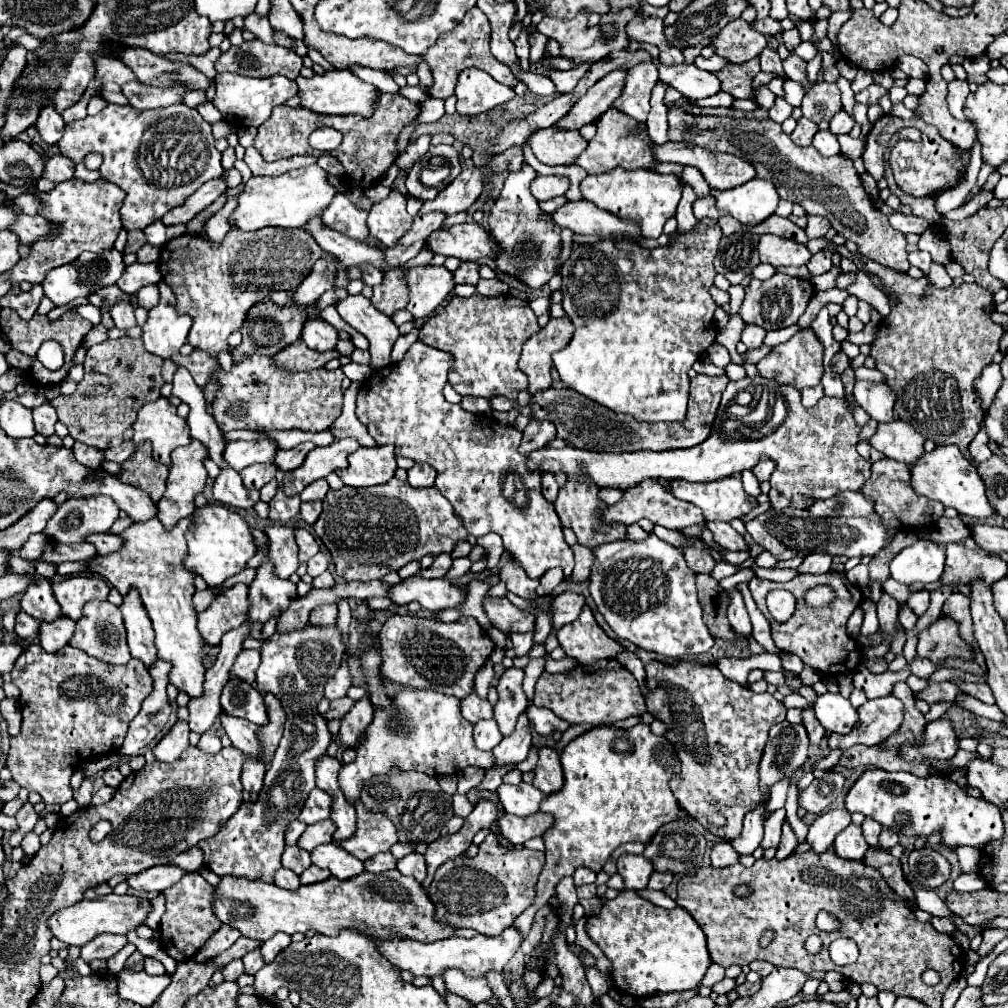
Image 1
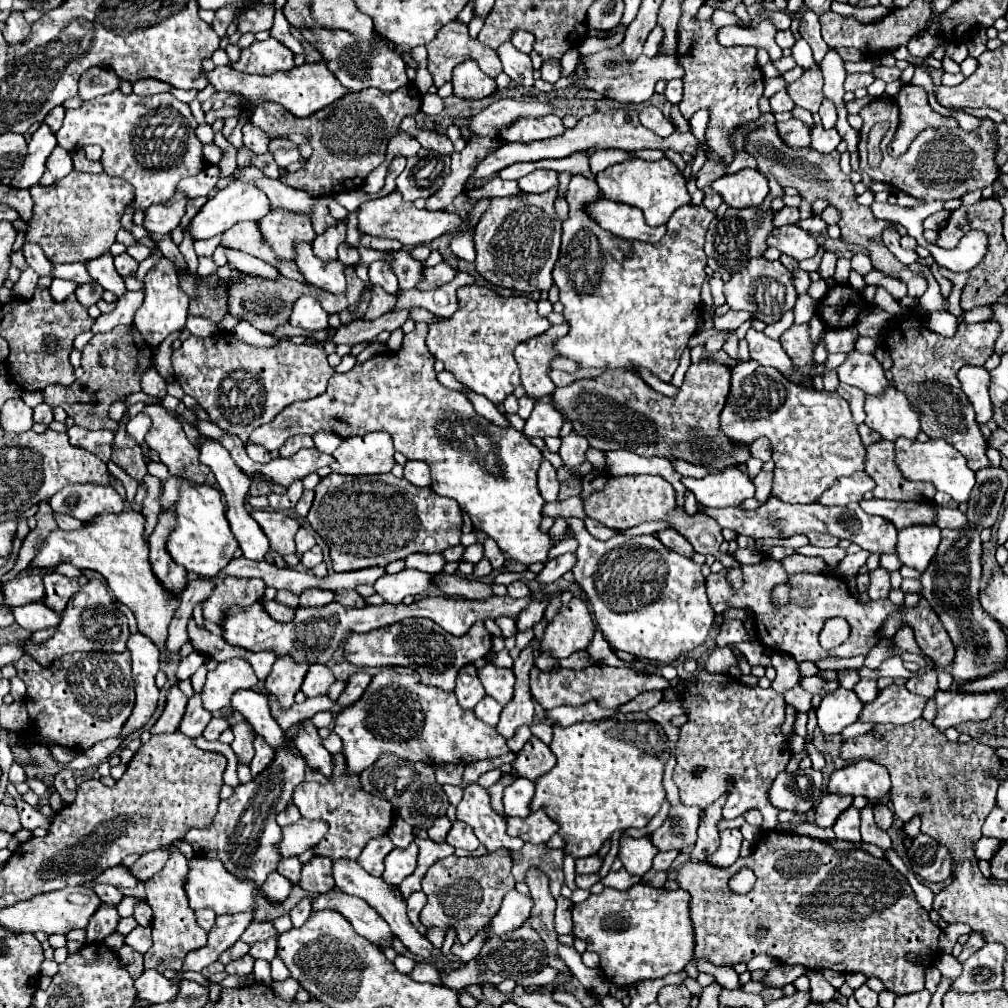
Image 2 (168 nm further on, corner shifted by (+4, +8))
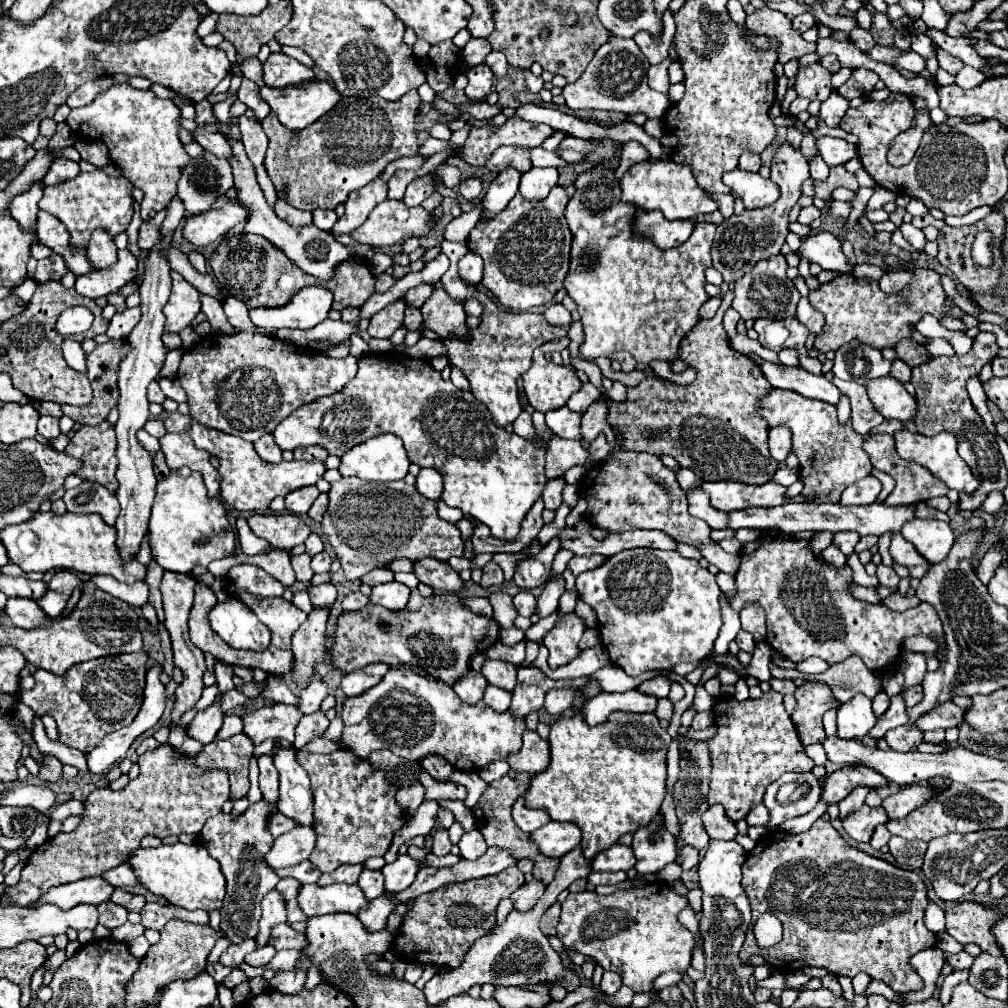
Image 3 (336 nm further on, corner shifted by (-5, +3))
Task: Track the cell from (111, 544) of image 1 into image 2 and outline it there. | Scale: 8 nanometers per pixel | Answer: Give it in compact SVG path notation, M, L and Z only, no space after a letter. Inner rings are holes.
M54 512L54 518L58 527L64 531L78 530L78 528L82 528L82 524L84 525L84 523L68 516L68 514L58 514Z

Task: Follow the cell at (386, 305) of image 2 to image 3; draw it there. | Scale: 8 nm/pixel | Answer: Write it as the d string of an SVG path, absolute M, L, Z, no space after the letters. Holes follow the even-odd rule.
M403 299L389 303L385 309L371 317L367 333L377 339L389 339L403 325L403 311L405 311Z

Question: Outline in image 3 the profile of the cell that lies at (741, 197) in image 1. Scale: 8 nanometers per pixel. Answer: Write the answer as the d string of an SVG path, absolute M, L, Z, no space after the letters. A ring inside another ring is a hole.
M739 167L727 171L727 175L723 175L723 183L733 189L737 197L743 199L747 209L769 207L779 197L779 189L771 179L763 179L759 173L749 173Z

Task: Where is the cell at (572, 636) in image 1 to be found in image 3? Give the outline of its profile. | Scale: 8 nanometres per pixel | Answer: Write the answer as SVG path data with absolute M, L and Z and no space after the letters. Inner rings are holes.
M567 613L557 621L557 625L543 637L543 645L549 649L549 667L557 669L567 665L571 659L579 655L577 643L585 633L583 619L575 613Z

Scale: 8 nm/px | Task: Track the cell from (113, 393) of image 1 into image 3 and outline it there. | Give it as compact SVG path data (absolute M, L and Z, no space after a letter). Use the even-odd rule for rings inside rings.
M111 339L103 345L97 345L93 353L87 355L87 379L93 387L93 399L89 405L83 407L75 407L75 405L61 405L63 415L71 417L73 421L81 423L81 425L91 425L91 423L101 423L103 419L107 419L107 413L111 407L117 405L119 399L119 387L117 387L117 373L119 373L119 361L123 359L123 355L127 353L127 341L125 339Z

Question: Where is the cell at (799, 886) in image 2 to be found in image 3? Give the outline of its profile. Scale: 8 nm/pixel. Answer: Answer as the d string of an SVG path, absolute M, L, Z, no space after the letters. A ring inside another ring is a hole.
M819 819L809 831L799 835L785 831L767 833L767 837L757 841L755 849L749 851L747 861L743 863L741 885L753 909L753 921L761 913L769 911L783 923L783 939L771 949L761 949L755 937L747 935L741 955L743 963L751 955L761 953L767 963L785 975L801 971L803 967L825 967L833 975L849 977L855 977L859 971L863 971L871 979L887 983L895 993L901 995L923 989L921 977L909 965L909 959L915 953L935 945L935 933L923 925L923 913L929 905L923 879L913 871L905 871L851 847L829 821Z

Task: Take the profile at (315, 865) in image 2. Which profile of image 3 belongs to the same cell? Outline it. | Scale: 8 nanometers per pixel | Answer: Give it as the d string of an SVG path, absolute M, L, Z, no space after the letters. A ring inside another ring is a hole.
M357 863L357 865L341 865L337 867L335 871L331 873L323 873L317 881L317 885L333 885L333 883L347 883L347 885L353 885L357 883L359 875L363 871L363 863Z

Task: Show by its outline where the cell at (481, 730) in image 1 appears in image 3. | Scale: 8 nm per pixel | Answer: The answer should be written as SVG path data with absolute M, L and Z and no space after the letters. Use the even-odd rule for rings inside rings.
M487 685L483 701L485 701L489 707L493 707L495 711L507 711L509 705L511 705L511 693L505 691L505 689L501 689L501 687Z

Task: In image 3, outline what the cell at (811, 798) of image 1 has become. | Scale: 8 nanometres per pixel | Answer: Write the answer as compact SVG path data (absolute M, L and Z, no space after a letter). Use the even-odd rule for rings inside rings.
M787 773L765 789L763 805L769 809L767 829L775 831L783 821L809 813L819 801L819 781L813 773Z

